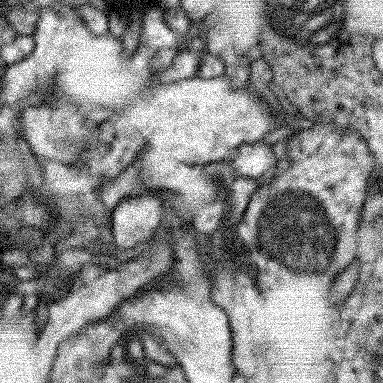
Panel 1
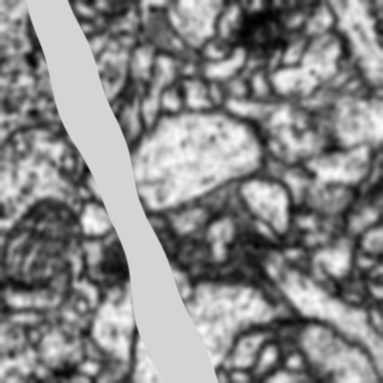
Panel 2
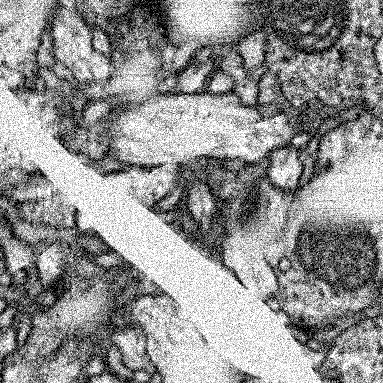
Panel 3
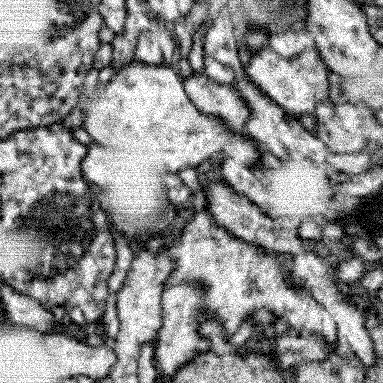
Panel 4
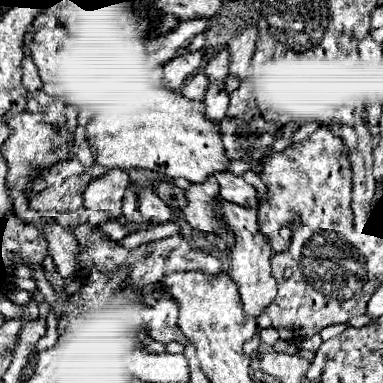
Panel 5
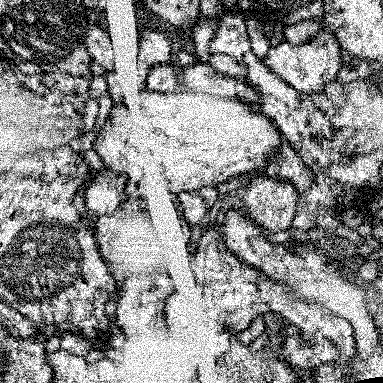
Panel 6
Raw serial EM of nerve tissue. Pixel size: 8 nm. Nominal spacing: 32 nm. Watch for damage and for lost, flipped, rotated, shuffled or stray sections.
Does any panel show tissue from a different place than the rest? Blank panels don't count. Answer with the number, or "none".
none

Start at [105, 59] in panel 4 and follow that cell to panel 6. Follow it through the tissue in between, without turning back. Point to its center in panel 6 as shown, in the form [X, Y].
[98, 86]

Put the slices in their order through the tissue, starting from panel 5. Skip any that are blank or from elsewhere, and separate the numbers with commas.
5, 3, 2, 1, 6, 4

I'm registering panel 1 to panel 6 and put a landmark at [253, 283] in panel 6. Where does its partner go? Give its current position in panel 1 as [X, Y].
[150, 303]

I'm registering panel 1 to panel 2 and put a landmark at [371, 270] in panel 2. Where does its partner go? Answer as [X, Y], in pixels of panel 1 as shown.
[38, 266]

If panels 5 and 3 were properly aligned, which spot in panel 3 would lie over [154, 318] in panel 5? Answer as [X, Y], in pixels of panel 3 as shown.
[124, 343]

